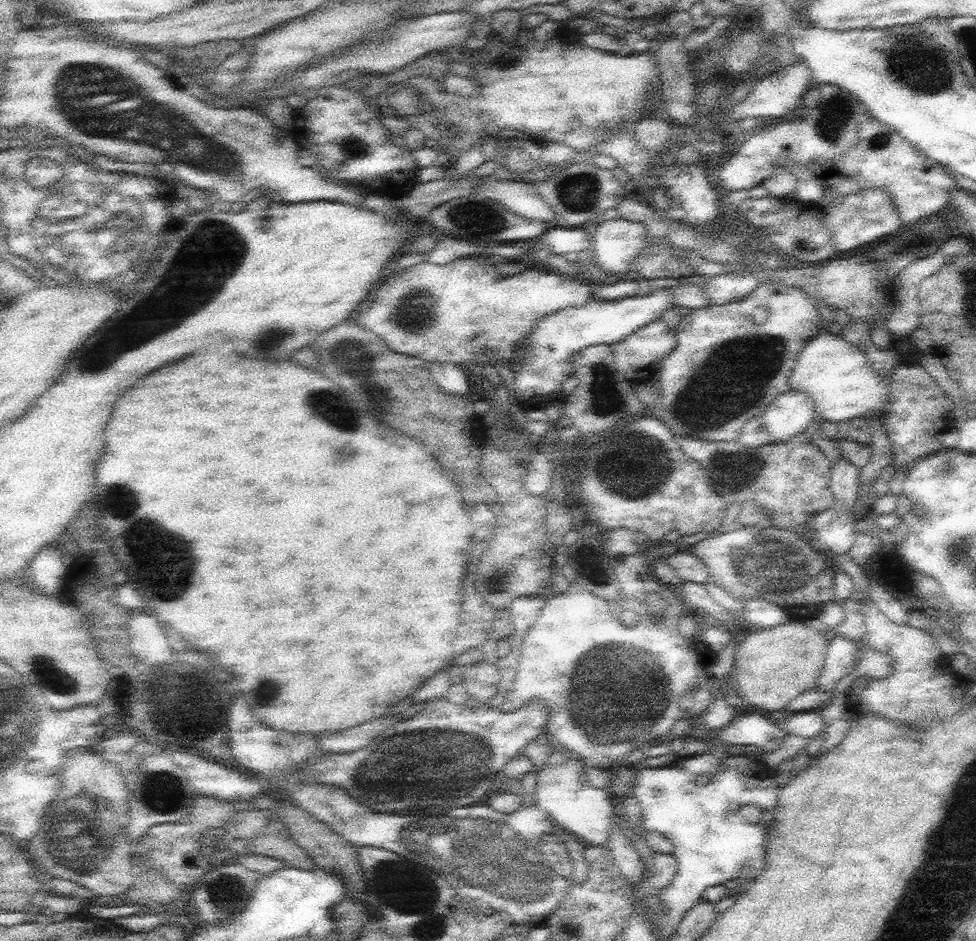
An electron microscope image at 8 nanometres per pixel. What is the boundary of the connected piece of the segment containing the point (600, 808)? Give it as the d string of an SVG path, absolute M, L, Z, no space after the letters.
M568 754L568 761L560 765L547 764L544 768L537 771L537 785L536 792L536 805L540 806L548 815L558 824L564 826L566 830L570 830L572 834L576 834L578 838L591 844L591 846L606 846L609 847L609 838L612 828L612 811L614 811L615 803L613 800L613 790L608 788L594 788L589 783L586 774L587 763L573 754Z

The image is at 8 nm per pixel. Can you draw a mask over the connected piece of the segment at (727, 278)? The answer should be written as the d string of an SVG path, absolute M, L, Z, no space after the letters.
M751 273L745 276L726 274L706 279L709 285L705 285L704 288L709 294L711 305L723 305L744 300L762 283L759 276Z

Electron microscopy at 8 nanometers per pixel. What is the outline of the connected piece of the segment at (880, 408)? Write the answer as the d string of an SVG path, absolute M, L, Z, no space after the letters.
M826 330L814 336L800 351L789 383L791 390L800 389L812 397L816 417L838 423L865 418L875 412L884 413L891 395L891 378L892 374L883 375L873 369L865 350Z

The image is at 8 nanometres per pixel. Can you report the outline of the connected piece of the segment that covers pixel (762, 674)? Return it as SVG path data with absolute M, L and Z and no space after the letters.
M799 621L744 633L735 642L733 668L738 670L738 695L742 699L746 696L750 709L767 715L786 709L792 700L816 687L829 645L823 631Z

